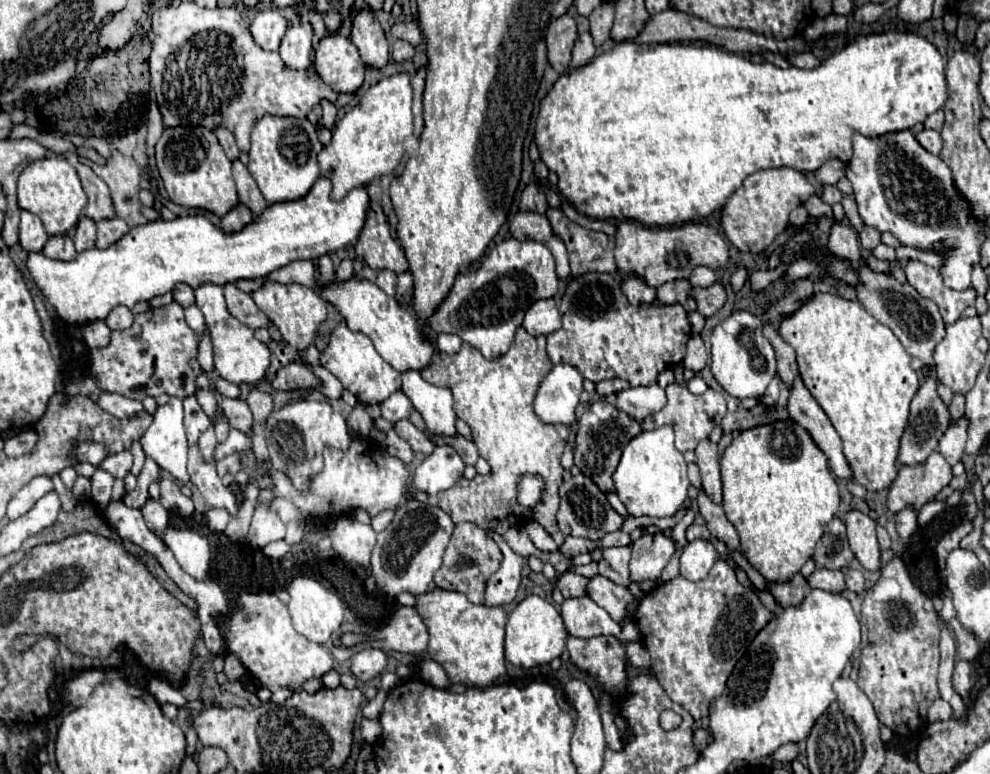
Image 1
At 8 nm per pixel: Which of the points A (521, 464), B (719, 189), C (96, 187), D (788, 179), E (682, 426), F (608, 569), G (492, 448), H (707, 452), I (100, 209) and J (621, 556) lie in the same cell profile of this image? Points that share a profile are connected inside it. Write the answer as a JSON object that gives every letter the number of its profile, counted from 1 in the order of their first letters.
{"A":1,"B":2,"C":3,"D":4,"E":5,"F":6,"G":1,"H":7,"I":3,"J":6}

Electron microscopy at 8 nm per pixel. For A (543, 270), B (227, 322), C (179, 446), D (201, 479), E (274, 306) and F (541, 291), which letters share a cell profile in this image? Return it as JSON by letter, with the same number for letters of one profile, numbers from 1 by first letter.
{"A":1,"B":2,"C":3,"D":4,"E":5,"F":1}

